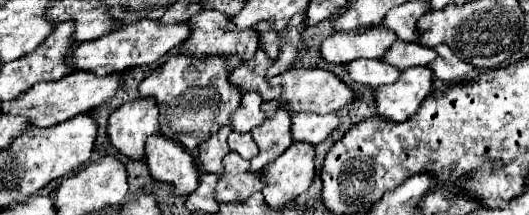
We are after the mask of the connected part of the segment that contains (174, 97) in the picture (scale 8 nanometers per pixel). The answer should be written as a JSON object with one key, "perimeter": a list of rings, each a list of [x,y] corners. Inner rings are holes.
{"perimeter":[[[173,55],[159,65],[139,85],[139,93],[143,97],[153,97],[159,107],[159,133],[181,143],[187,151],[195,151],[199,143],[207,141],[223,125],[229,125],[231,115],[239,109],[241,101],[241,91],[227,81],[237,65],[241,65],[241,59],[237,57],[191,55]]]}

